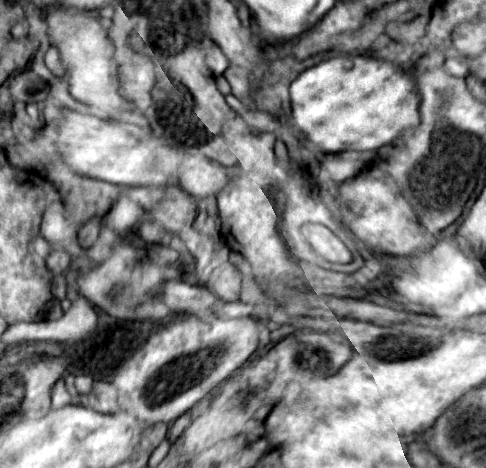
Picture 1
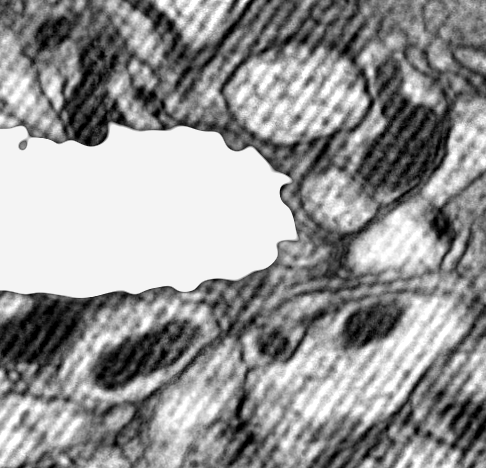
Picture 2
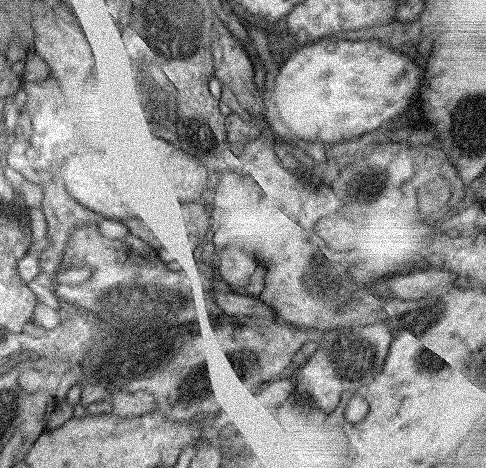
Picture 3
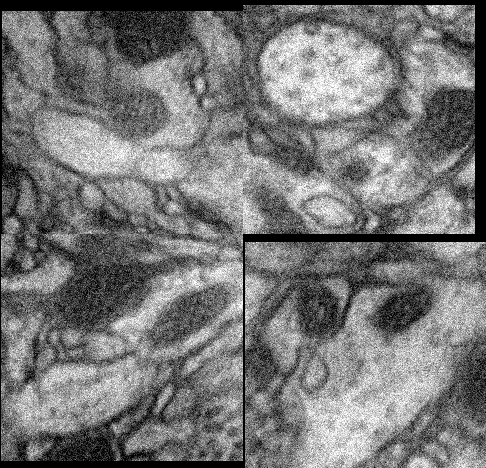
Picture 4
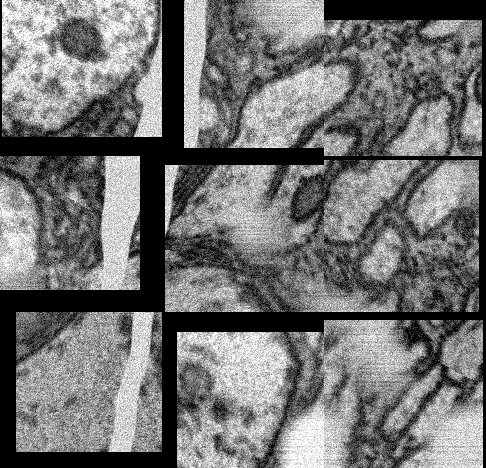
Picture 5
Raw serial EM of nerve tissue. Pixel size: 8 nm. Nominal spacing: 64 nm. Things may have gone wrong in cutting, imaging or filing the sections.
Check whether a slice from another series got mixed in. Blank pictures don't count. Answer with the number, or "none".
5

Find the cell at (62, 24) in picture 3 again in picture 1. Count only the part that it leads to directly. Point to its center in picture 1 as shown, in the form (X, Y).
(93, 74)

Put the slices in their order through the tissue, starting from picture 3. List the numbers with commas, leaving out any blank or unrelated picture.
3, 4, 1, 2

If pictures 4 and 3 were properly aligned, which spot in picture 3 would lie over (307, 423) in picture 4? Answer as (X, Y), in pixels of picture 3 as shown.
(352, 451)

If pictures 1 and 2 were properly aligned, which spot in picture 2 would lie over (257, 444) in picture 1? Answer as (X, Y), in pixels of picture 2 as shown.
(232, 435)

